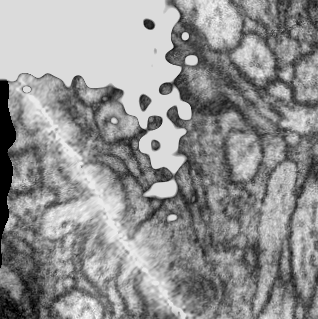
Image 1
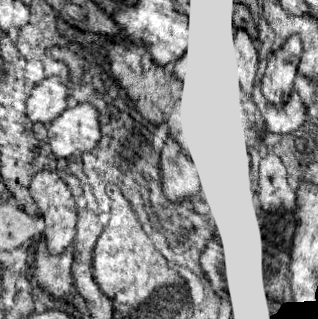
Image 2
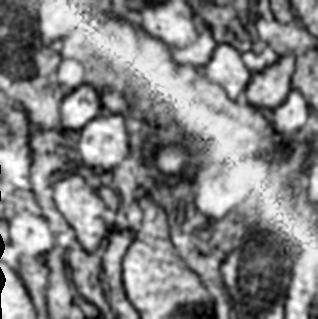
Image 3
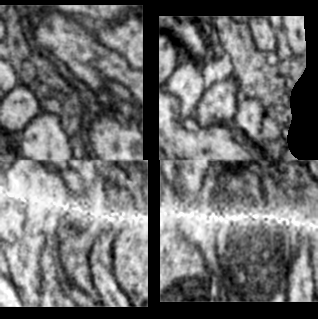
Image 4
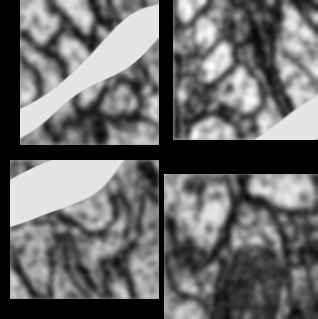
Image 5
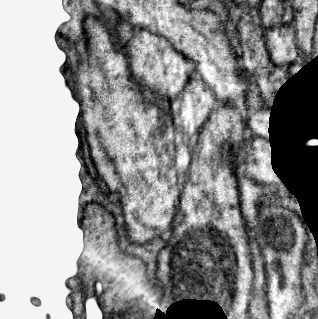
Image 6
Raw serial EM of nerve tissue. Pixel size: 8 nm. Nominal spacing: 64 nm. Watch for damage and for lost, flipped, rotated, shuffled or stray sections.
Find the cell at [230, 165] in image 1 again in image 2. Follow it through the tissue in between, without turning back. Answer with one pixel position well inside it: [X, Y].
[180, 174]

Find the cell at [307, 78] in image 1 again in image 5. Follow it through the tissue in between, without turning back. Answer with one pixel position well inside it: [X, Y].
[121, 101]

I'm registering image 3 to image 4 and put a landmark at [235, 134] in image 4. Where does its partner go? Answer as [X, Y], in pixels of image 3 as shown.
[279, 125]

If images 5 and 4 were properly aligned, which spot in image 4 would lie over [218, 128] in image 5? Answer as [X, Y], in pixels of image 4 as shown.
[35, 167]

